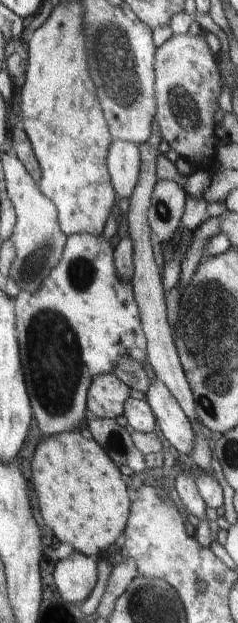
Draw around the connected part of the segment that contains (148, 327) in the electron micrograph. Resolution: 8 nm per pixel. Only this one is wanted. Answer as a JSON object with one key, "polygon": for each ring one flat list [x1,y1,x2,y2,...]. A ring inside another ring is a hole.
{"polygon":[[145,144,139,145,139,150,141,155,140,175,138,183,132,192,132,197,129,199,127,220,129,237,133,242,133,278,131,279,131,284,137,306,139,307,139,316,147,341,146,357,154,370,155,376,170,390,173,398,178,402,178,405,180,405,182,411,184,411,186,417,190,420,195,435,191,451,192,461,202,468,204,472,213,473,210,463,212,448,208,445,206,437,202,434,202,429,200,429,193,393,181,366,173,333,170,332,170,327,168,326,165,304,166,293,162,288,162,275,160,275,160,269,158,269,158,265,154,260,154,252,152,252,152,244,150,244,149,238,151,227,147,220,147,213,151,202,151,195,157,182,156,159,162,153,159,149,157,150]]}

